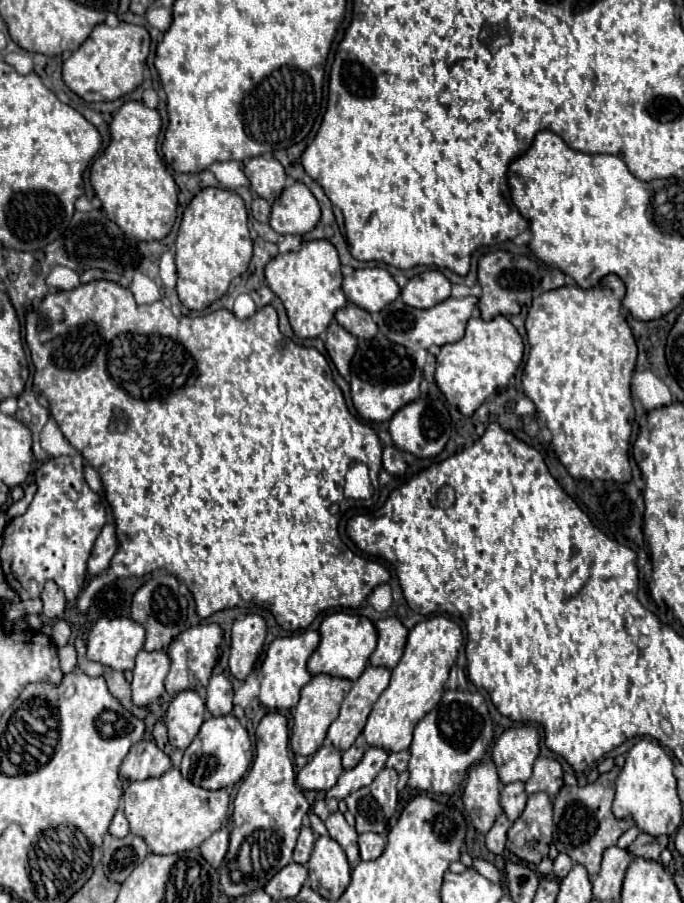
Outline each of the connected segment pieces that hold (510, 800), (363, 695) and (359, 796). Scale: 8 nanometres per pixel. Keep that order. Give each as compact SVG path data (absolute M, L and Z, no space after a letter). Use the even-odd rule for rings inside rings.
M509 783L501 789L501 807L509 823L513 823L523 813L525 803L527 803L527 793L523 783Z
M367 667L363 675L357 681L353 681L351 691L341 705L339 717L331 723L327 731L327 741L335 749L347 751L355 743L357 735L365 727L365 721L375 701L387 689L389 675L391 671L385 667Z
M383 769L375 777L375 781L359 791L351 793L345 803L349 811L355 815L355 829L357 833L373 831L385 833L389 827L391 815L395 815L397 807L397 771Z

